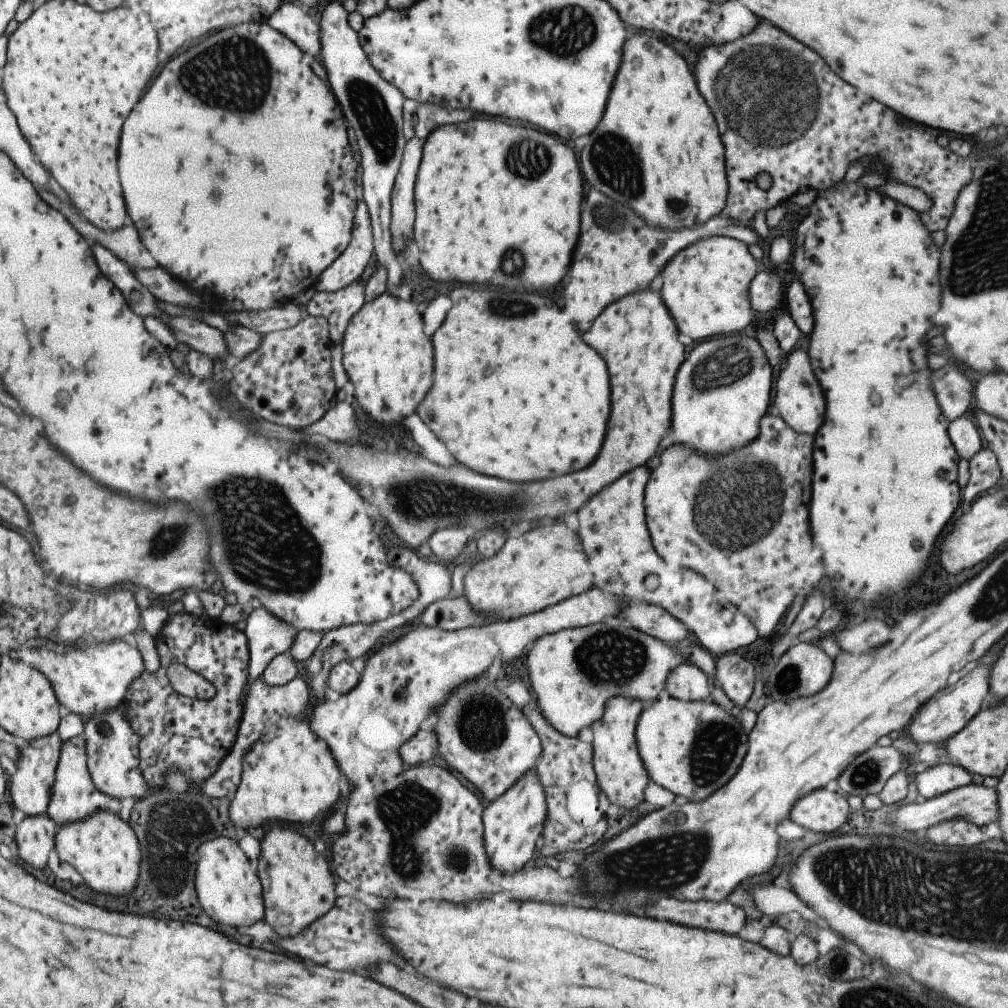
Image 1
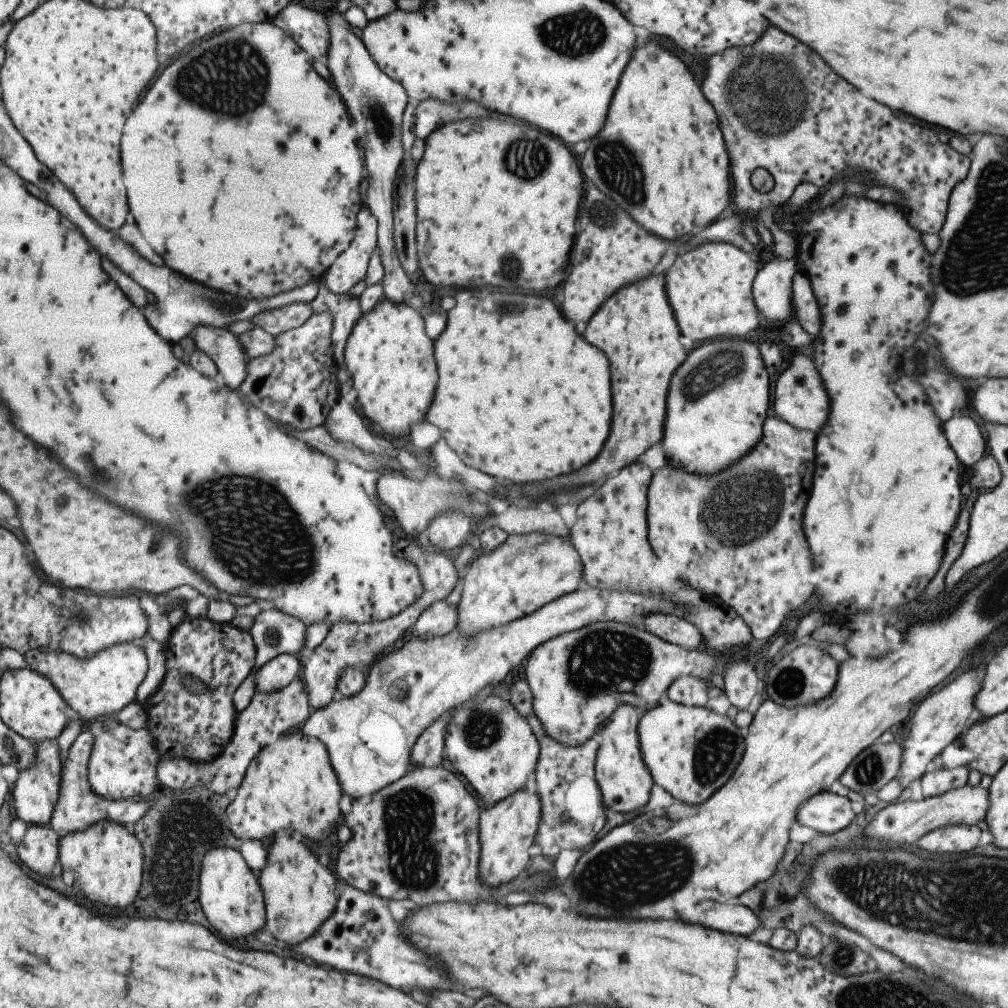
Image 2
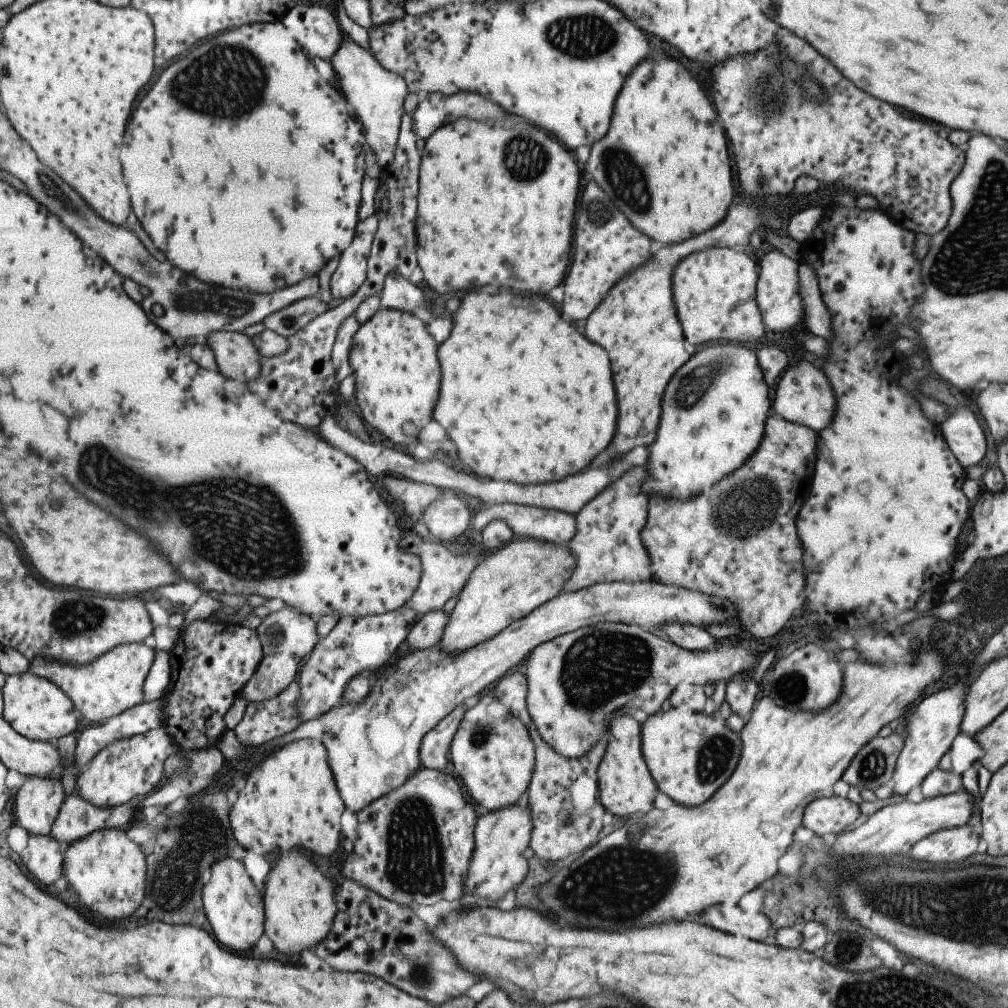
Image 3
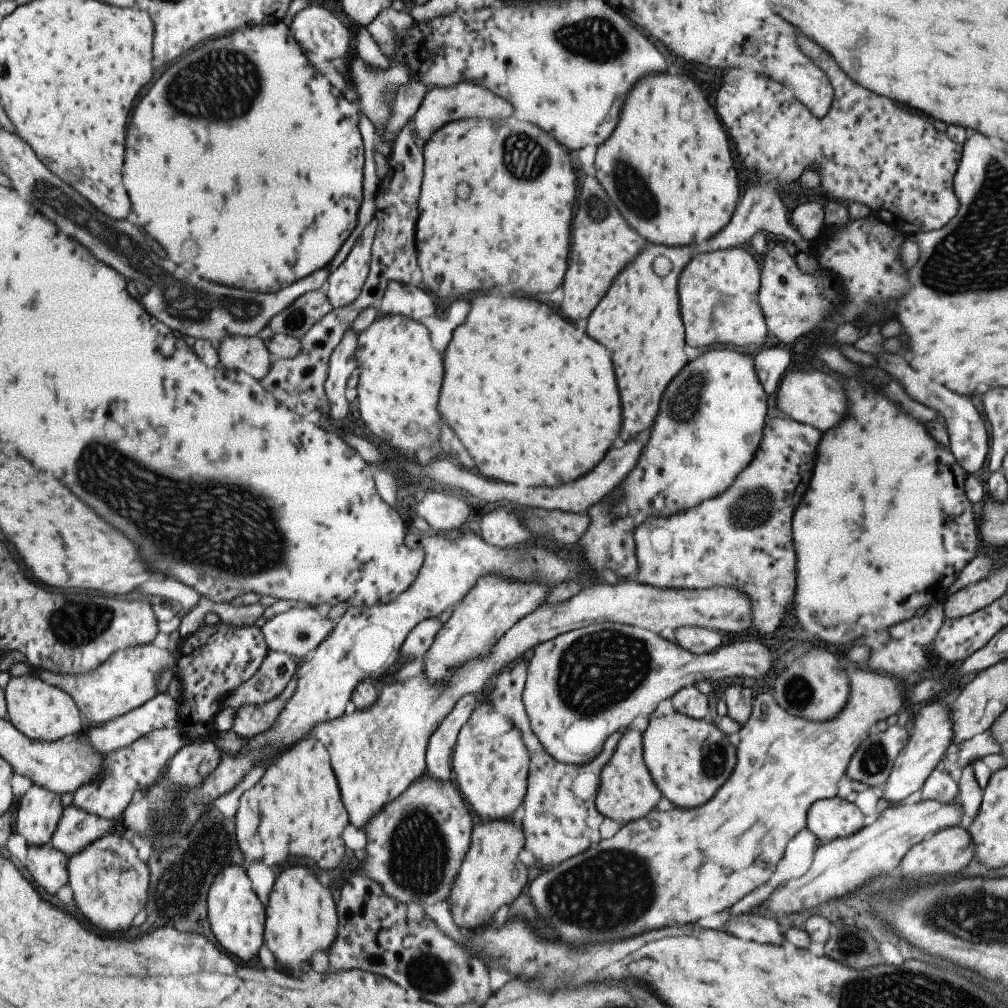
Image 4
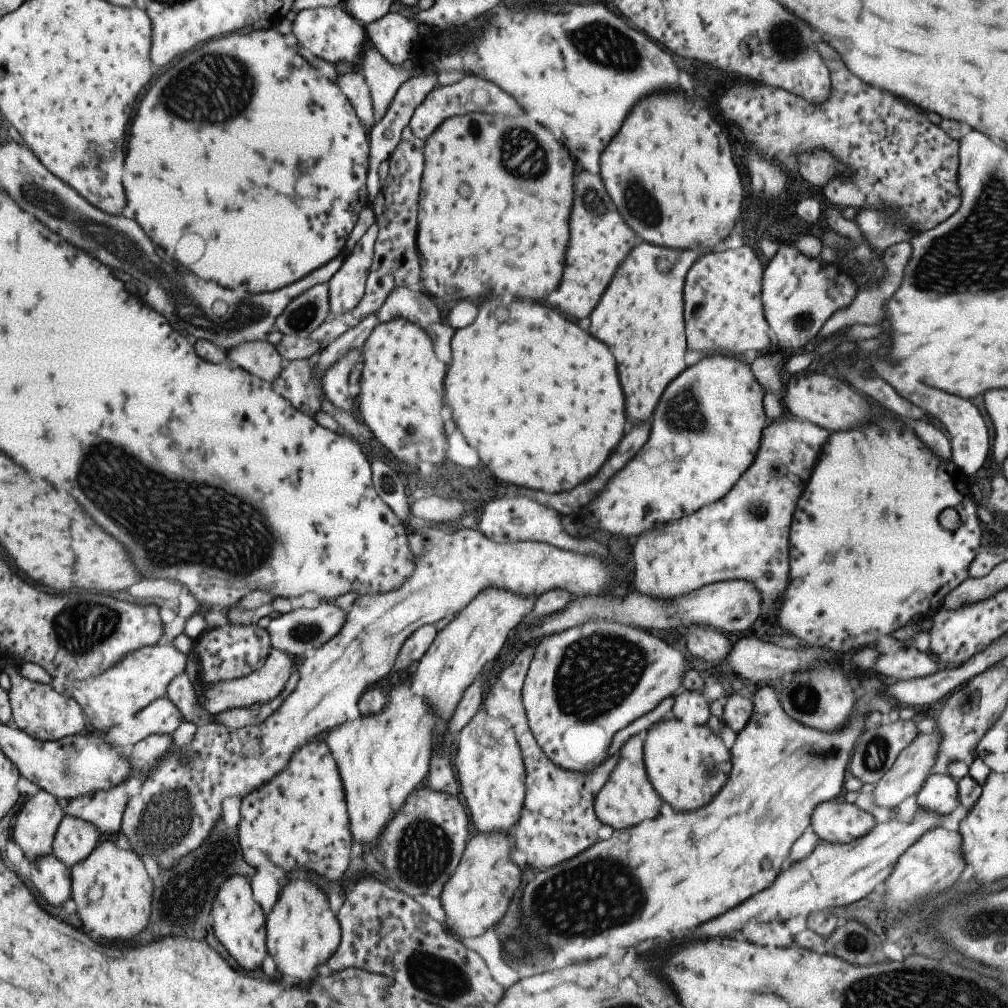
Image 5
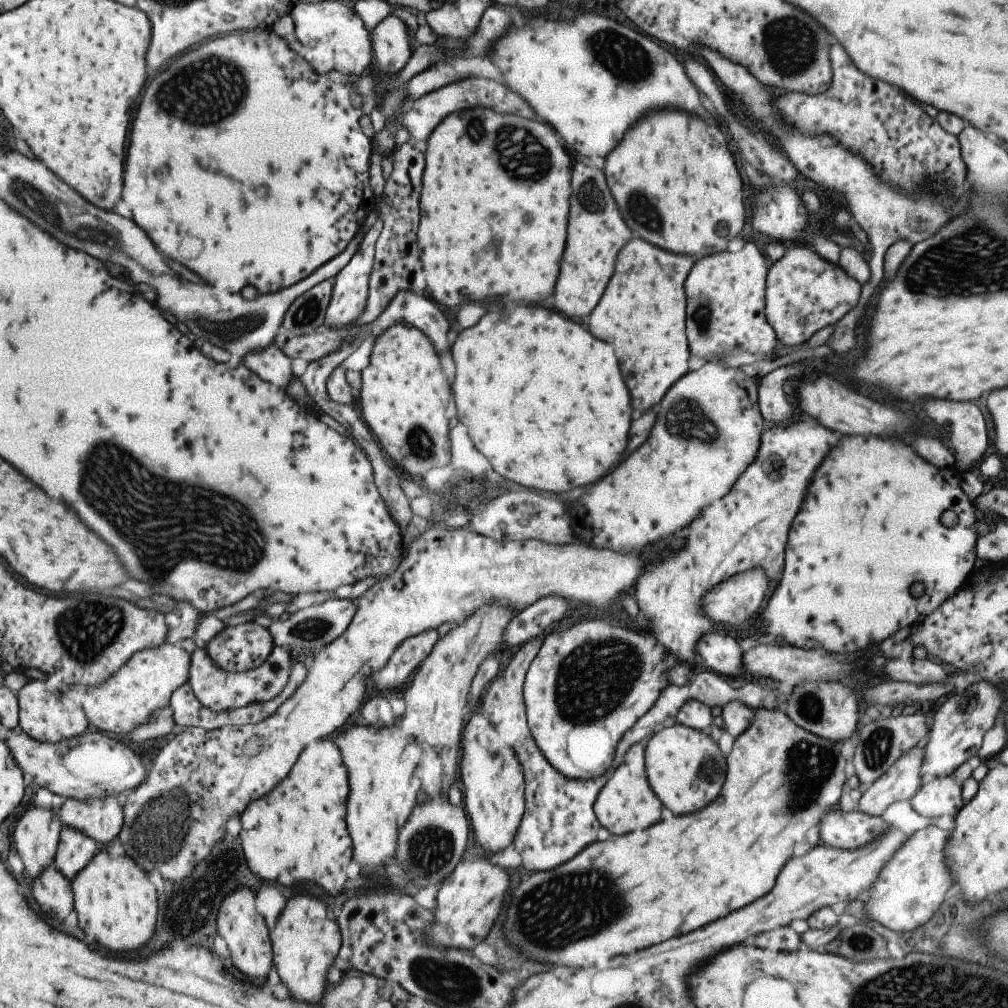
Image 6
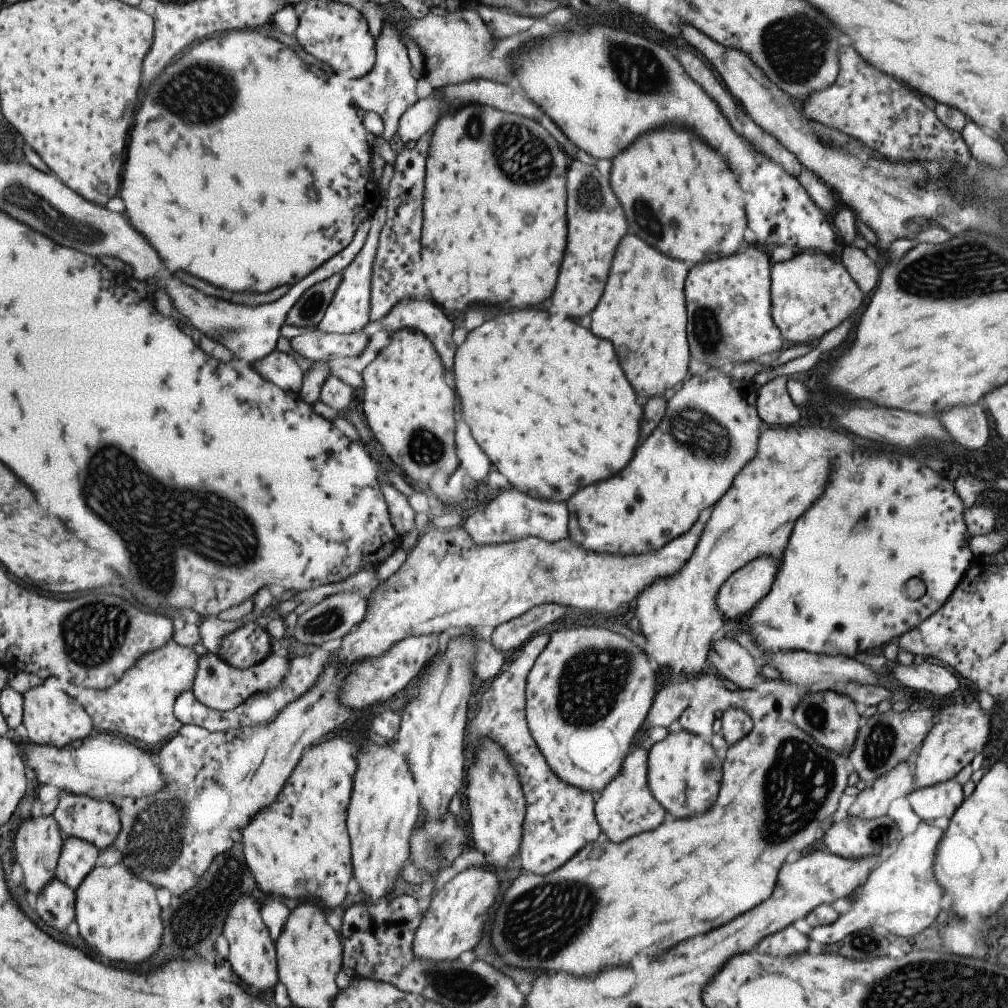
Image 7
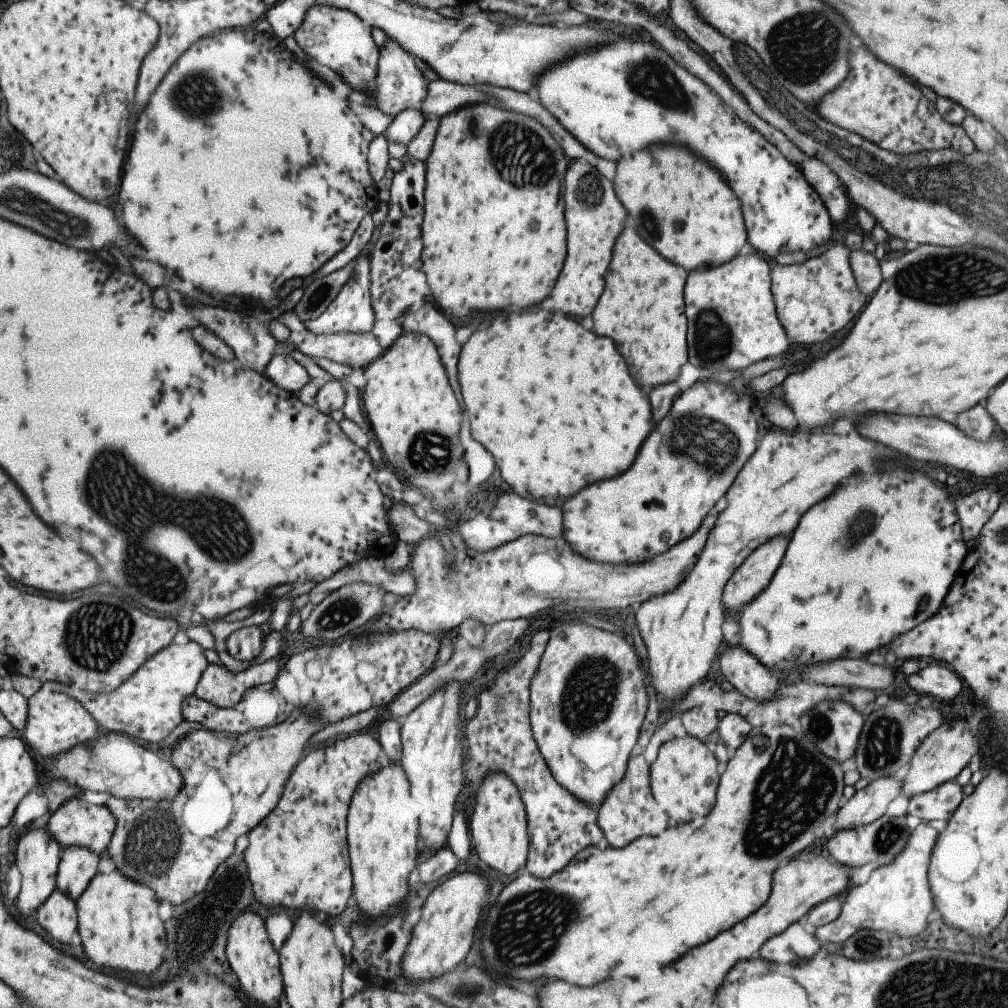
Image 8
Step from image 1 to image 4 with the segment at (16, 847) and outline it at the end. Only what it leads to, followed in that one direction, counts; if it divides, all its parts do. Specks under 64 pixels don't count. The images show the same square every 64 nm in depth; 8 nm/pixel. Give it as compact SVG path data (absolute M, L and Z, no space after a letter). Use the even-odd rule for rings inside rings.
M27 846L27 854L23 863L35 886L43 888L49 895L57 895L59 888L67 884L67 860L68 858L51 848L45 846Z

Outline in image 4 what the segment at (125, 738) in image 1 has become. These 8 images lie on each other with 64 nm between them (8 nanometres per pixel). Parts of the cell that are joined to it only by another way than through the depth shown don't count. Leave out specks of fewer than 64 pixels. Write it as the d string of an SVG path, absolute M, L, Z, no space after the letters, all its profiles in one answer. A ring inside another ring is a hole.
M173 727L153 730L153 732L141 736L139 740L135 740L125 748L105 753L101 776L97 776L95 780L79 786L72 794L71 806L79 808L87 814L120 823L123 810L132 800L133 792L135 790L143 791L145 788L153 786L155 780L160 778L165 768L168 767L173 754L176 754L177 750L182 748L178 729Z

